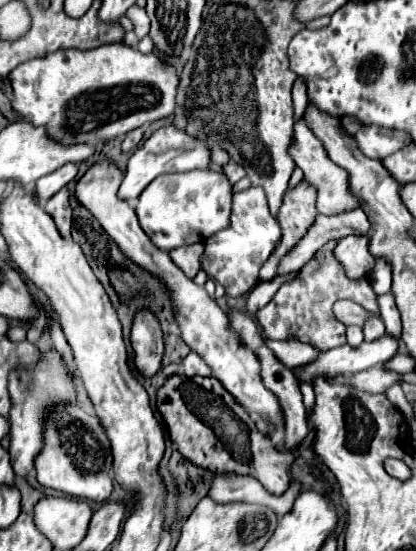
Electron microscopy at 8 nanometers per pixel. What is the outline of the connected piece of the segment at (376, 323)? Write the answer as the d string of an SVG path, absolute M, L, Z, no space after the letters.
M367 320L365 328L363 328L363 336L365 336L365 340L377 340L383 332L385 332L385 324L383 324L383 320Z

